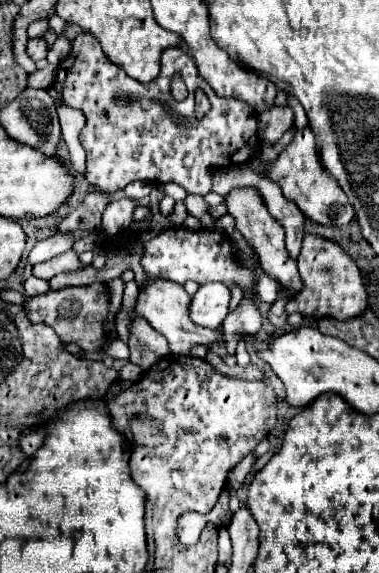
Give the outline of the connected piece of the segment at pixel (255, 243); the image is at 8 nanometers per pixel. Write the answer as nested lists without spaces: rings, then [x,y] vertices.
[[[239,188],[239,190],[231,190],[231,194],[225,198],[225,204],[229,208],[229,214],[235,218],[235,230],[249,242],[249,246],[253,248],[261,268],[279,282],[279,296],[277,300],[271,304],[269,312],[267,312],[267,320],[269,324],[279,330],[287,324],[287,314],[285,314],[285,306],[287,302],[297,296],[303,288],[299,270],[297,270],[297,262],[289,258],[287,250],[285,250],[285,230],[283,226],[267,212],[261,194],[255,188]]]

